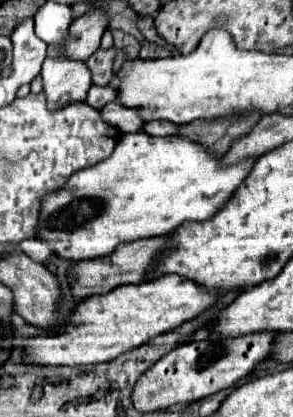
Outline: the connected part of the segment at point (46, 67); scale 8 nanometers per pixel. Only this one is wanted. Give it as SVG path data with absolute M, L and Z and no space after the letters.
M62 56L46 58L40 76L44 80L44 94L50 110L84 100L92 86L92 74L86 64Z

